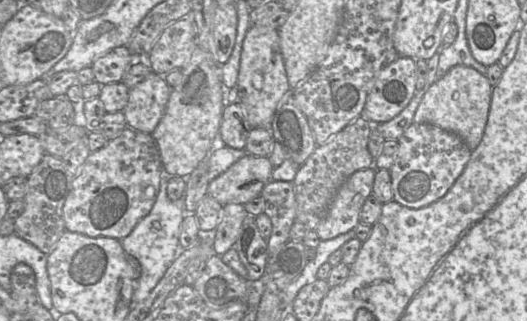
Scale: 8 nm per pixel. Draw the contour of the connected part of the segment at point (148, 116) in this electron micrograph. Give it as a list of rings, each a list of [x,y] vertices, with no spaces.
[[[155,72],[132,87],[123,110],[127,126],[152,134],[164,115],[171,90],[164,76]]]

